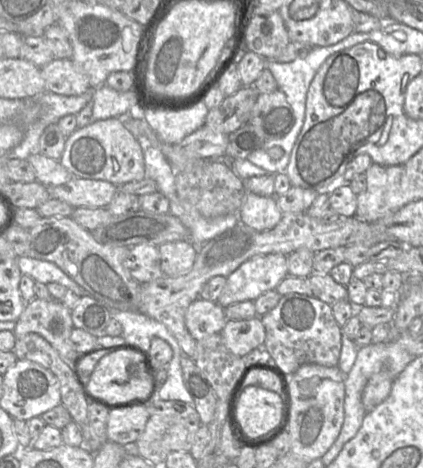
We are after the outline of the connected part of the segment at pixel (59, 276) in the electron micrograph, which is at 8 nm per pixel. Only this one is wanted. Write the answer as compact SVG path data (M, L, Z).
M22 256L17 258L17 264L21 274L31 277L34 281L41 282L45 285L50 282L55 282L71 290L79 297L90 296L86 290L51 262Z

